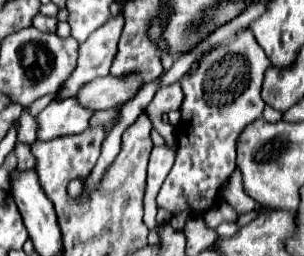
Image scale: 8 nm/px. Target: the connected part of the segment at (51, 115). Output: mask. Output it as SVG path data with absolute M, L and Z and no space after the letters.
M74 97L52 101L46 109L42 109L36 119L36 137L38 141L50 141L64 135L76 135L88 129L88 119L92 111L78 105Z

